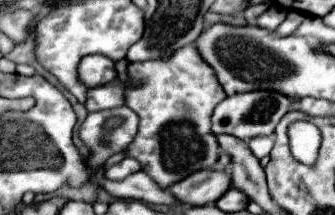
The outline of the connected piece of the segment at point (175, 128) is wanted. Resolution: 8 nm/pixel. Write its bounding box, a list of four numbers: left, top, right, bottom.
[124,46,226,188]

